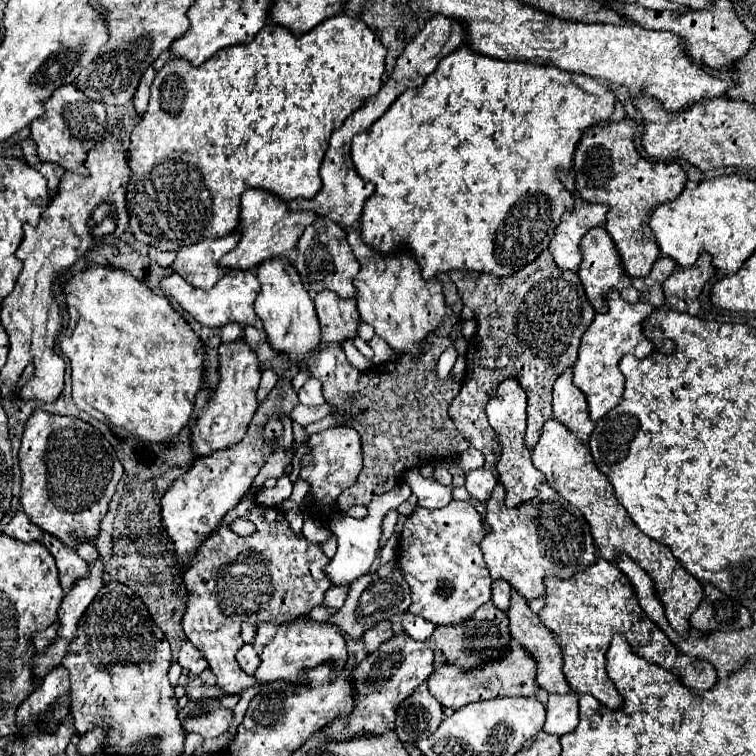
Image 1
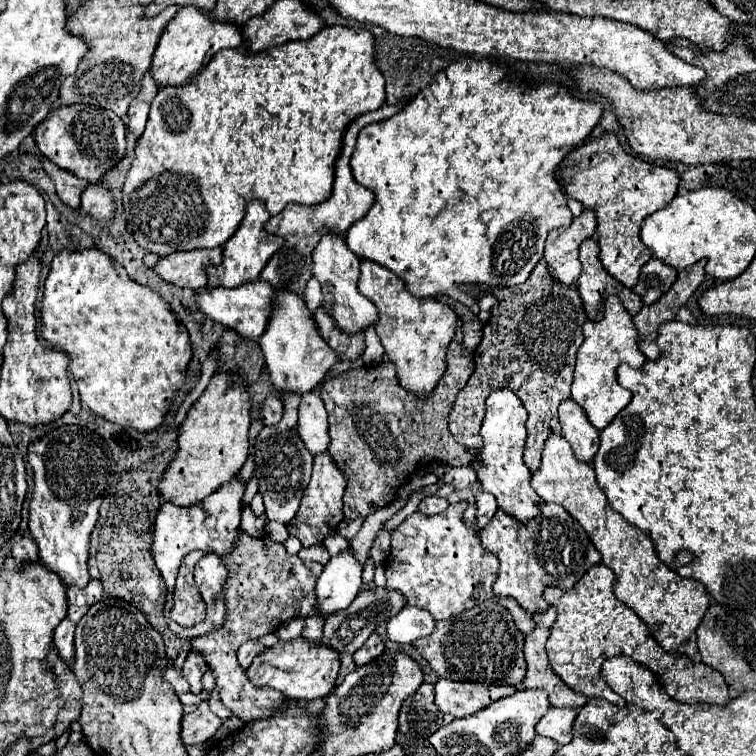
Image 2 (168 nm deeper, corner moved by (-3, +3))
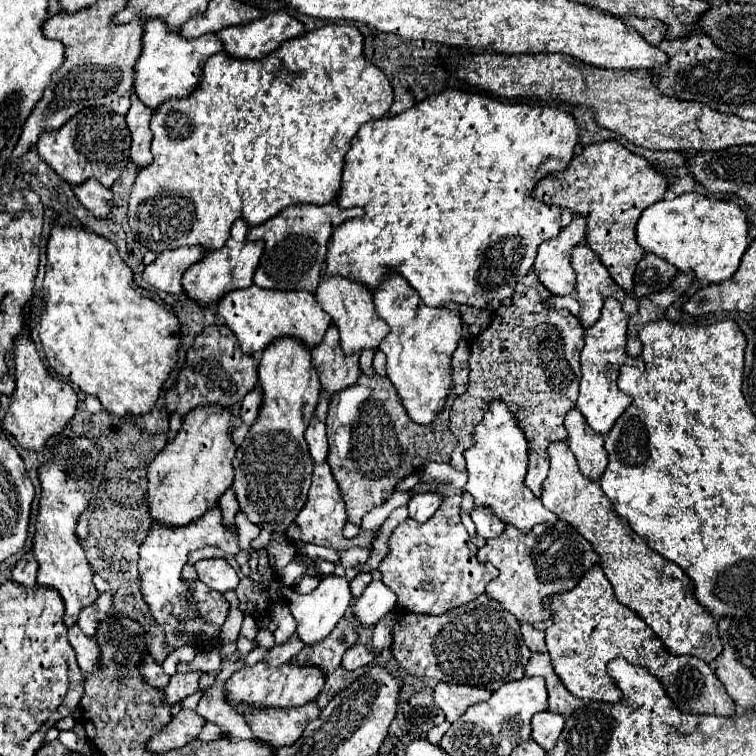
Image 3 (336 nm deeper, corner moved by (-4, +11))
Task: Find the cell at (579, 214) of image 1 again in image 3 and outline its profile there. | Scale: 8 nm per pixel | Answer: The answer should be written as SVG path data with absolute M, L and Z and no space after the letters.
M574 216L574 220L562 228L554 240L538 246L534 274L552 296L568 296L574 292L576 280L574 270L570 268L570 252L574 246L584 242L584 232L586 220L582 220L582 216Z

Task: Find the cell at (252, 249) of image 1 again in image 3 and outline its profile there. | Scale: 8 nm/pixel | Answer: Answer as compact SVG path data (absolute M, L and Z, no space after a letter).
M236 220L232 224L230 238L220 250L214 250L204 256L204 260L196 262L194 266L188 268L188 272L182 276L182 288L190 300L194 300L200 306L216 306L220 298L224 298L232 290L240 288L250 288L252 286L252 276L254 268L258 266L258 260L262 256L262 242L246 244L246 232L248 224L242 220Z

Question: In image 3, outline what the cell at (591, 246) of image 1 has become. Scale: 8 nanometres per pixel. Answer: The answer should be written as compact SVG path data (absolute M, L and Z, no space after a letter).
M578 244L572 250L572 268L576 272L576 300L580 302L580 324L590 328L602 310L606 298L616 298L628 316L638 312L638 300L628 296L614 284L606 266L600 264L598 256L590 252L586 244Z

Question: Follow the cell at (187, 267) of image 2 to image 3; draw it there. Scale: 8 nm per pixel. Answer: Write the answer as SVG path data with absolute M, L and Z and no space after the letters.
M182 246L176 250L166 250L158 254L158 258L144 268L144 280L156 290L164 290L168 294L180 294L180 278L182 274L204 258L204 248L200 246Z

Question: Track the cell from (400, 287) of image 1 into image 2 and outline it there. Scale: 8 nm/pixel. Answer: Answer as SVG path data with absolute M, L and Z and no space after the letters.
M361 258L361 278L357 288L379 308L375 330L381 338L385 354L397 366L399 384L417 396L427 396L445 372L445 352L447 344L455 336L457 314L451 306L435 298L409 296L405 282L397 274L367 258Z

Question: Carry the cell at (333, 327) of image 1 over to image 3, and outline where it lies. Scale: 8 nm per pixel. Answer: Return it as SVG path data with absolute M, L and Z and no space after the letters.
M332 326L326 332L322 344L312 348L310 354L312 354L312 366L316 368L322 390L328 392L328 398L356 384L360 376L358 356L344 356L336 326Z

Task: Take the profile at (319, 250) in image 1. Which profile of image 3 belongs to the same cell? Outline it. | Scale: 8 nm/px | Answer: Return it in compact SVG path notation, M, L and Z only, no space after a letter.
M342 276L322 278L316 290L316 298L320 306L332 316L332 322L340 332L340 346L346 356L352 356L362 350L378 350L378 344L390 334L390 328L376 314L372 294L366 288L362 288L362 284L350 282Z

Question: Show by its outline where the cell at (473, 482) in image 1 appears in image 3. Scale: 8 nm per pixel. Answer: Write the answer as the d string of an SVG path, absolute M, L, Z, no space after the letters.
M474 508L472 510L472 520L476 524L476 532L484 538L484 540L490 540L494 536L500 536L502 530L504 530L504 524L494 520L494 516L490 516L490 512L482 512L482 508Z

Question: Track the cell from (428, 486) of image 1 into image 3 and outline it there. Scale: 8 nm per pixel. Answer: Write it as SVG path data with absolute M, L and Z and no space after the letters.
M424 492L424 494L416 494L410 502L408 502L408 512L410 518L416 522L426 522L440 506L442 498L434 492Z

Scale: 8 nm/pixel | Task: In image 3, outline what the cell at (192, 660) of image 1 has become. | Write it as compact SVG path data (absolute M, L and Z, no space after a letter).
M186 672L186 674L174 674L170 678L170 684L164 688L164 700L166 704L176 704L182 702L186 696L194 694L198 690L198 680L200 672Z

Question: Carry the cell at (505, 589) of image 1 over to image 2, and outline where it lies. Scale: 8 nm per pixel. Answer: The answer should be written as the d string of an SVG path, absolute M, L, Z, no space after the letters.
M499 596L499 598L495 598L495 600L509 610L509 614L513 616L517 628L519 628L523 634L529 634L529 632L533 630L533 624L535 624L535 622L533 622L531 614L529 614L525 608L521 608L521 606L517 604L517 600L511 600L509 596Z

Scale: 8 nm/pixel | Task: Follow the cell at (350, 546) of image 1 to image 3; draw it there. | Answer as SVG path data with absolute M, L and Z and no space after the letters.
M324 576L318 584L316 590L312 590L310 594L296 594L294 590L290 590L288 594L288 600L290 600L290 610L298 622L298 628L296 628L296 636L306 644L306 646L312 646L312 644L318 644L320 640L324 640L338 624L338 620L344 616L346 608L350 606L350 600L352 600L352 594L350 594L350 584L346 578L340 578L340 576Z

